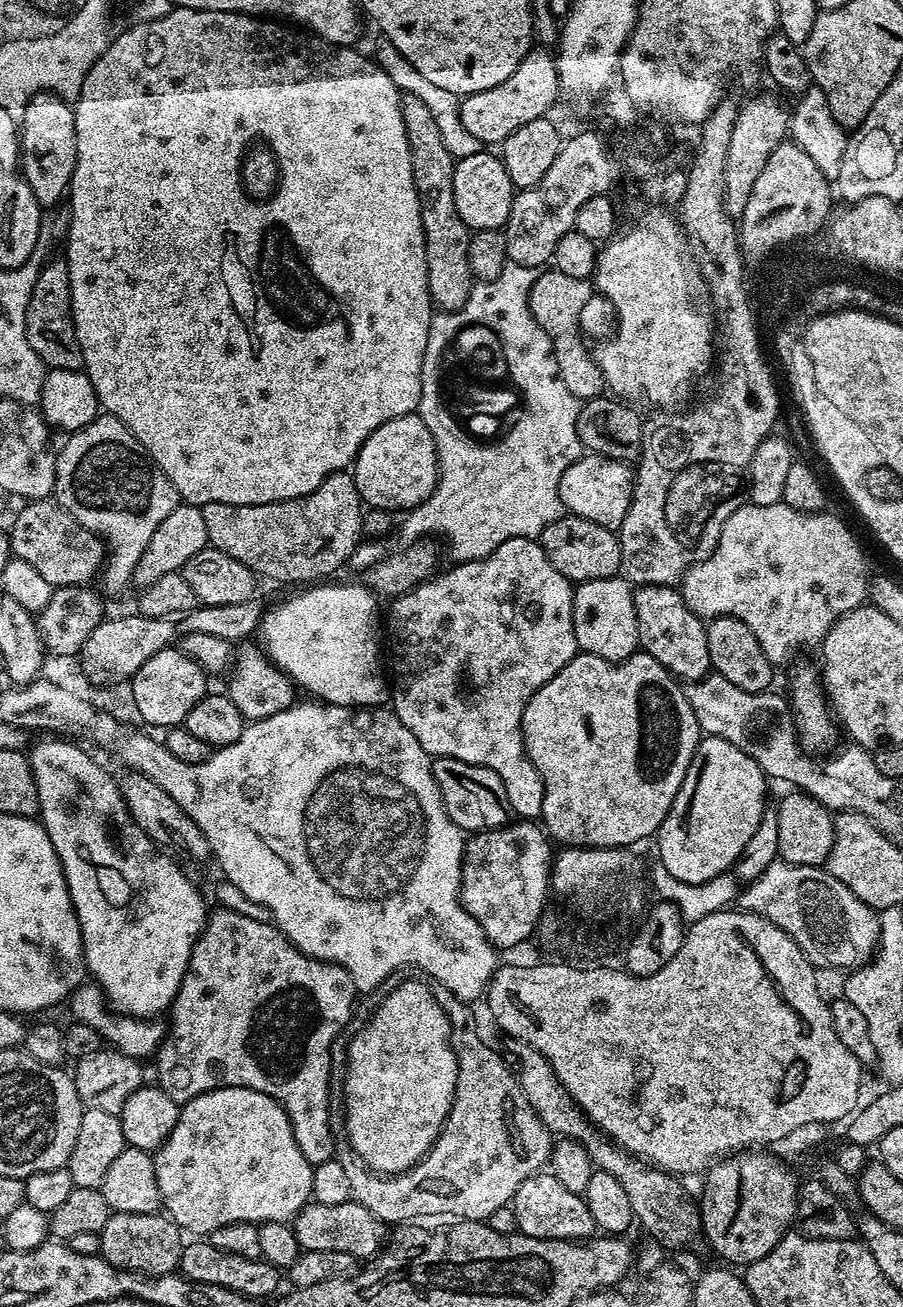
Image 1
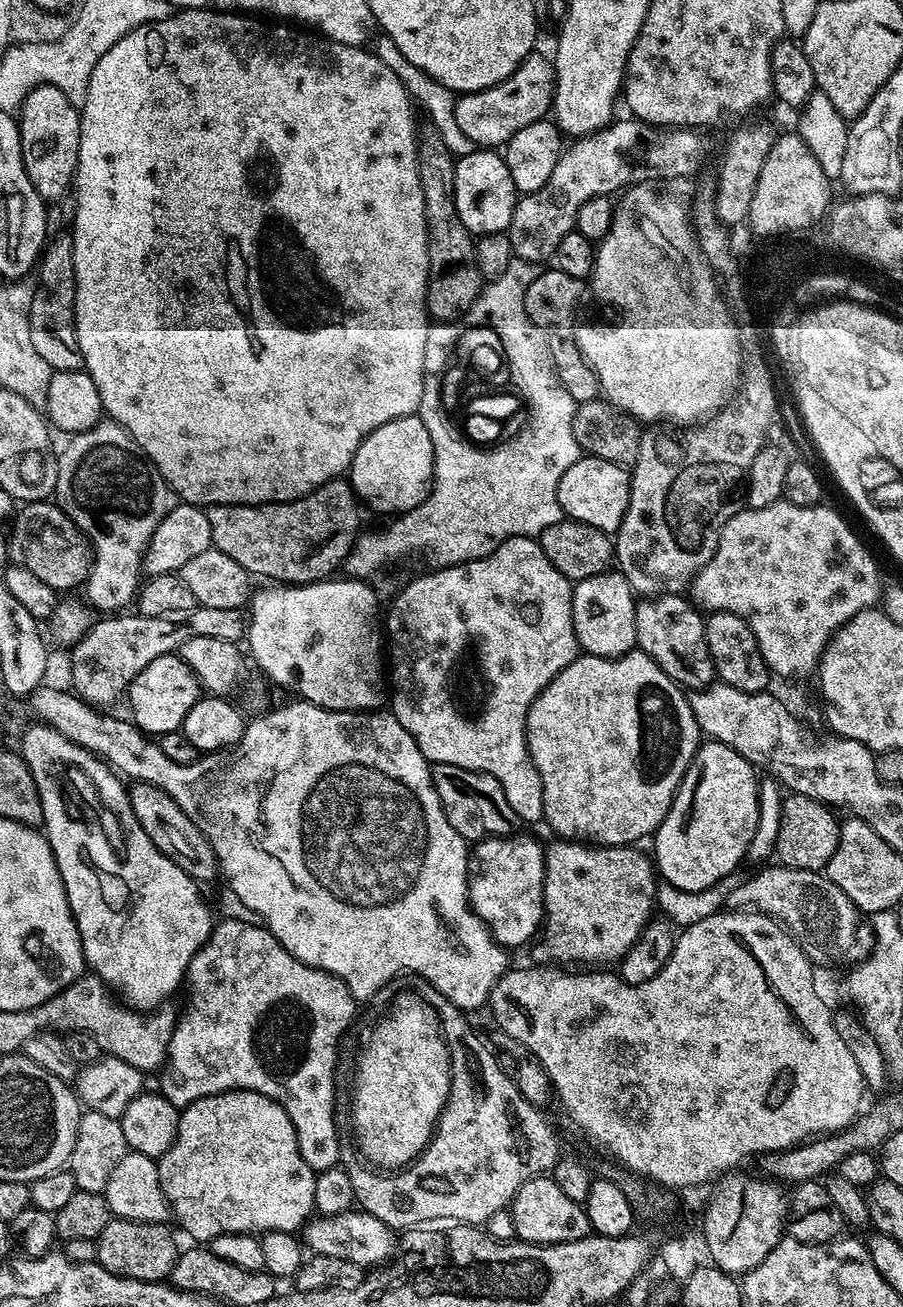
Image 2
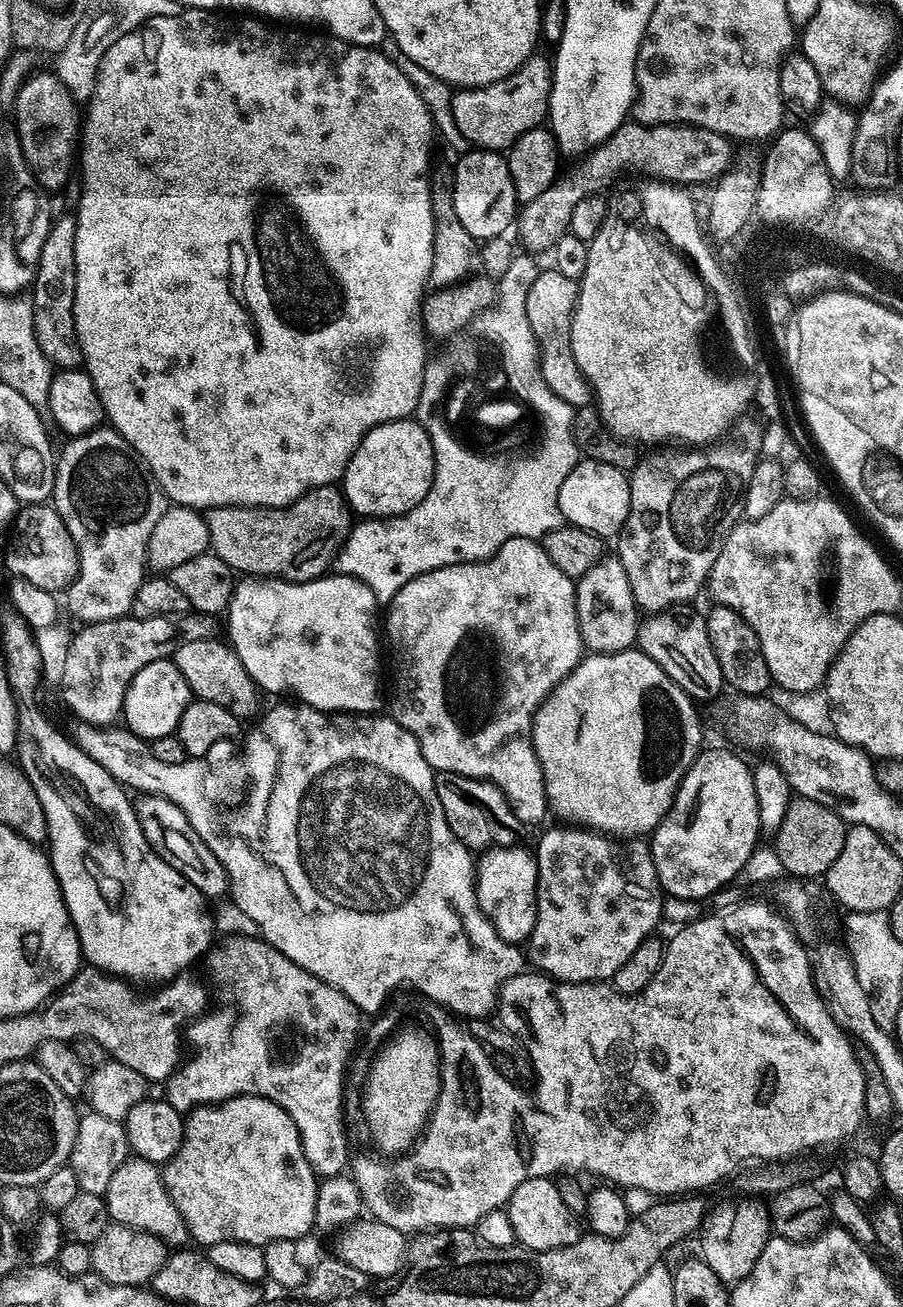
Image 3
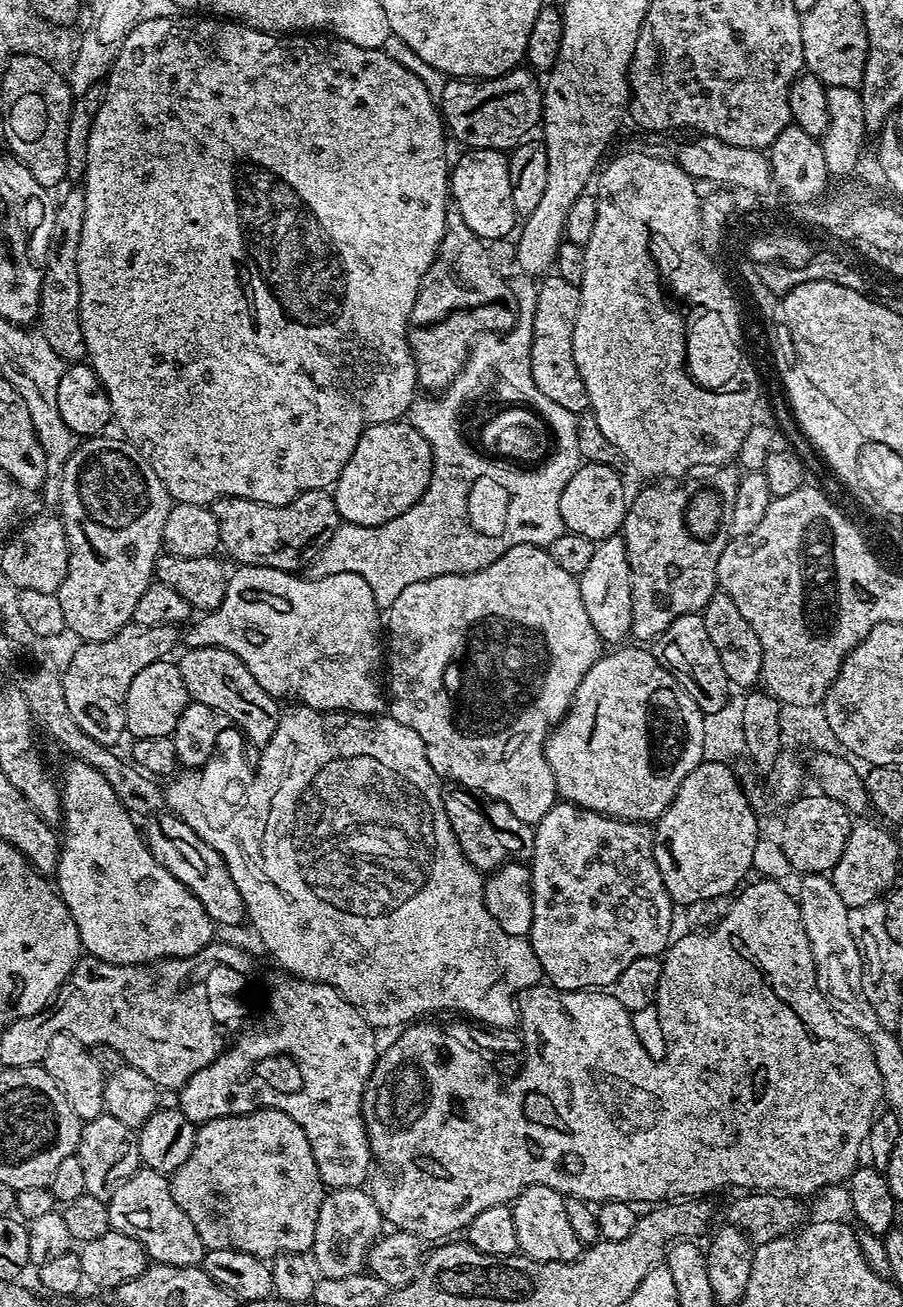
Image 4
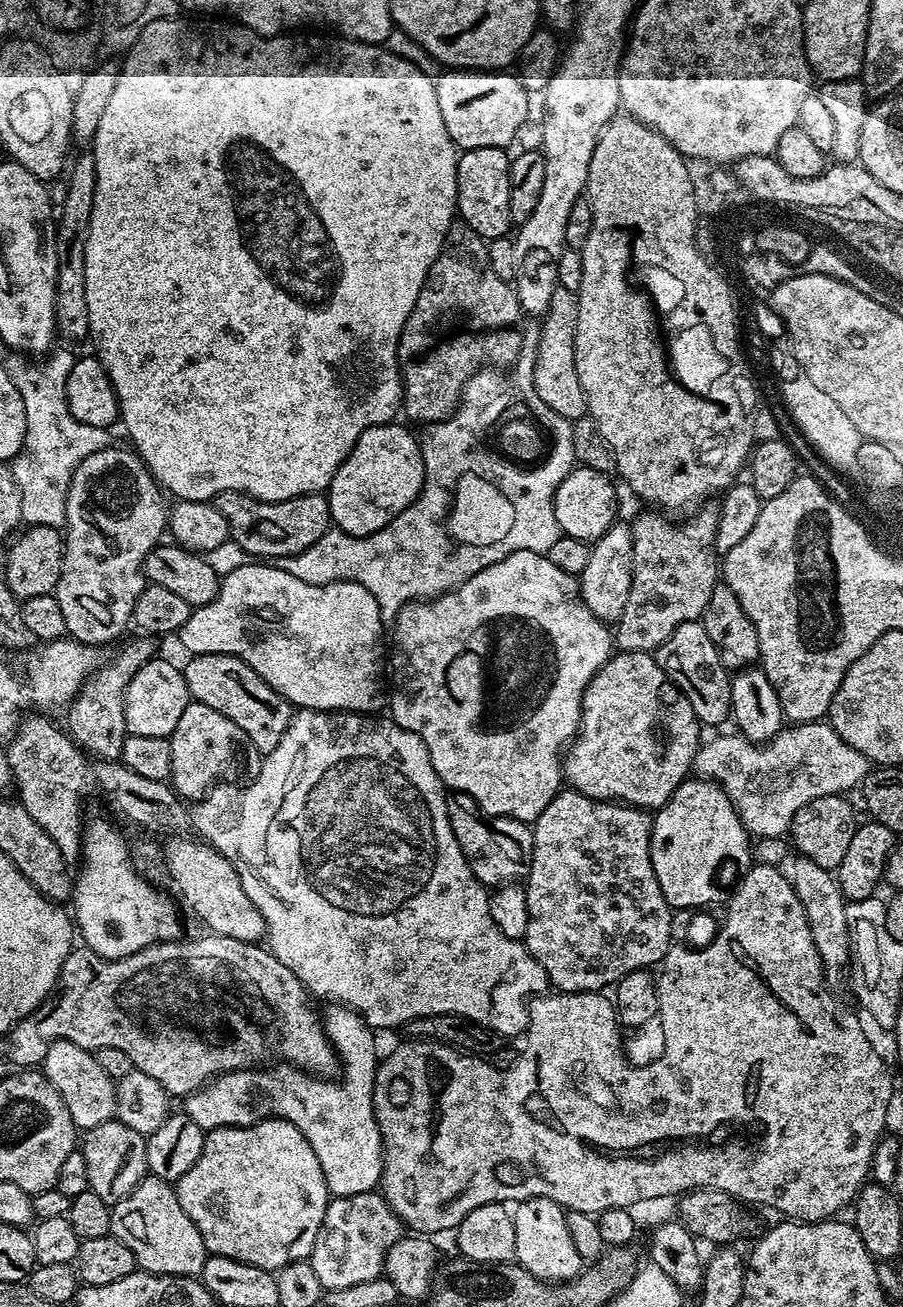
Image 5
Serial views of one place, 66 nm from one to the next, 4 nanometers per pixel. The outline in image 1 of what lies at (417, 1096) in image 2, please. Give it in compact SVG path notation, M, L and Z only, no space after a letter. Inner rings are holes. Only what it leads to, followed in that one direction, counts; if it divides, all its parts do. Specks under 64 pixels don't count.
M418 980L402 982L375 1009L376 1013L368 1020L368 1025L348 1044L348 1073L344 1076L344 1128L348 1131L348 1144L360 1155L361 1165L367 1166L377 1174L399 1174L414 1167L432 1149L432 1144L444 1129L444 1119L450 1114L456 1083L458 1082L458 1062L452 1049L452 1024L436 1001L428 986Z

